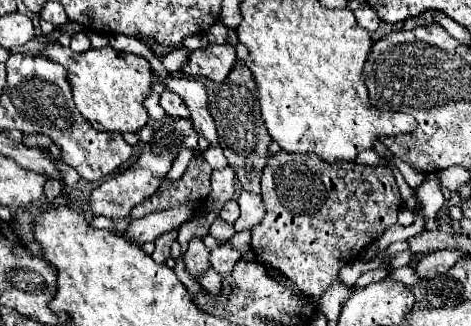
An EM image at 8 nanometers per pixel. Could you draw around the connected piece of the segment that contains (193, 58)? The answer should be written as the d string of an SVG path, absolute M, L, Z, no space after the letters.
M209 43L203 49L195 49L189 53L187 63L181 67L181 73L187 77L205 77L221 83L229 69L235 65L237 55L233 45L215 45Z

